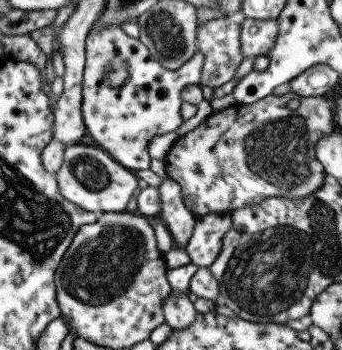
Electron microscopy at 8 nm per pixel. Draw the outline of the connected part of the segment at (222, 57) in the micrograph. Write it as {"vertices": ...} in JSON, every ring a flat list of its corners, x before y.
{"vertices":[[227,17,205,22,199,28,196,33,196,45,204,56,199,86,205,85,214,89,234,78,237,67,244,59,242,55,242,44,240,43,241,30,242,26,234,24]]}

